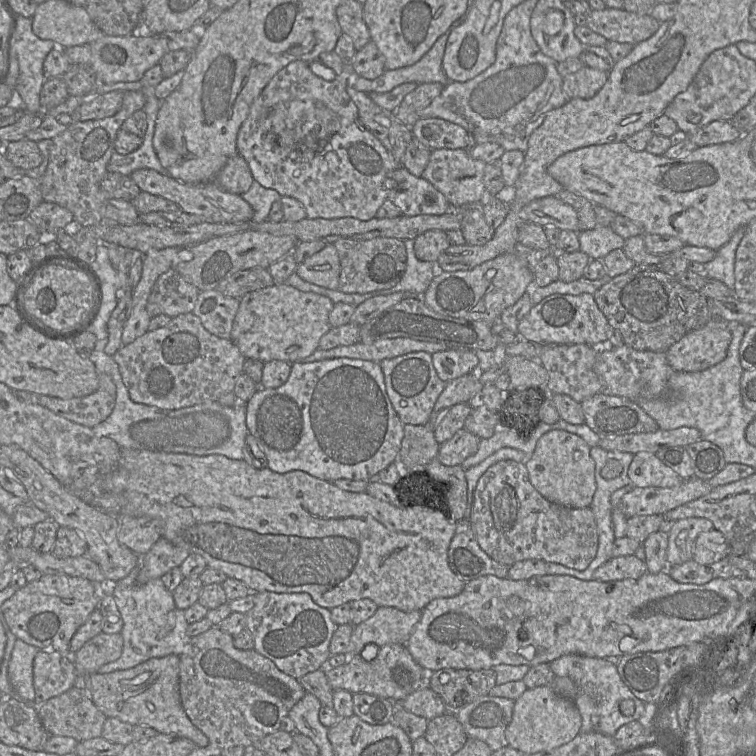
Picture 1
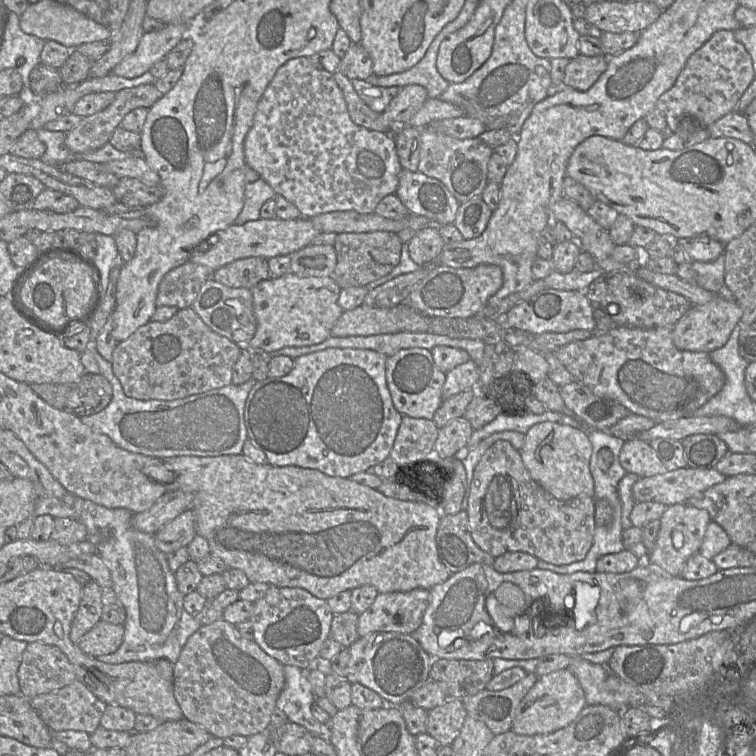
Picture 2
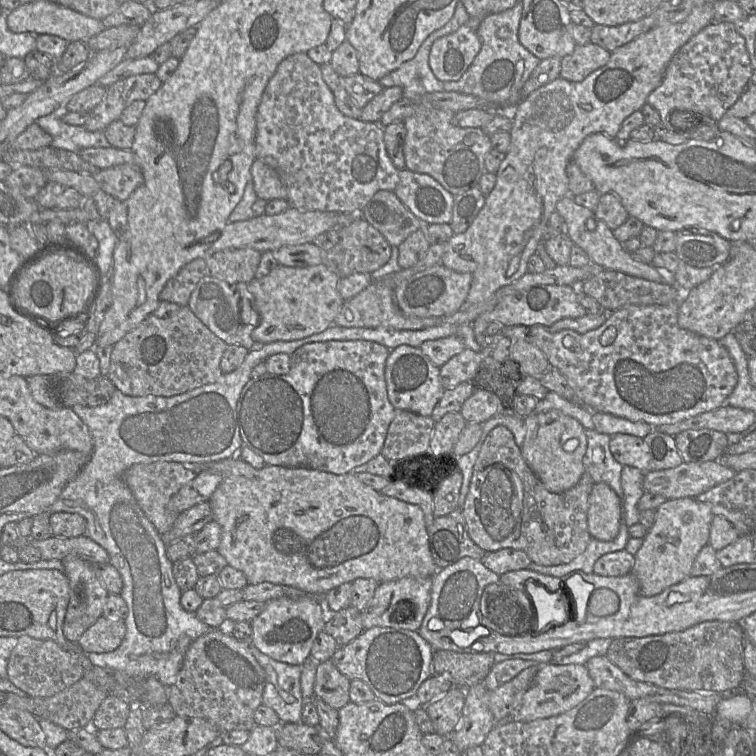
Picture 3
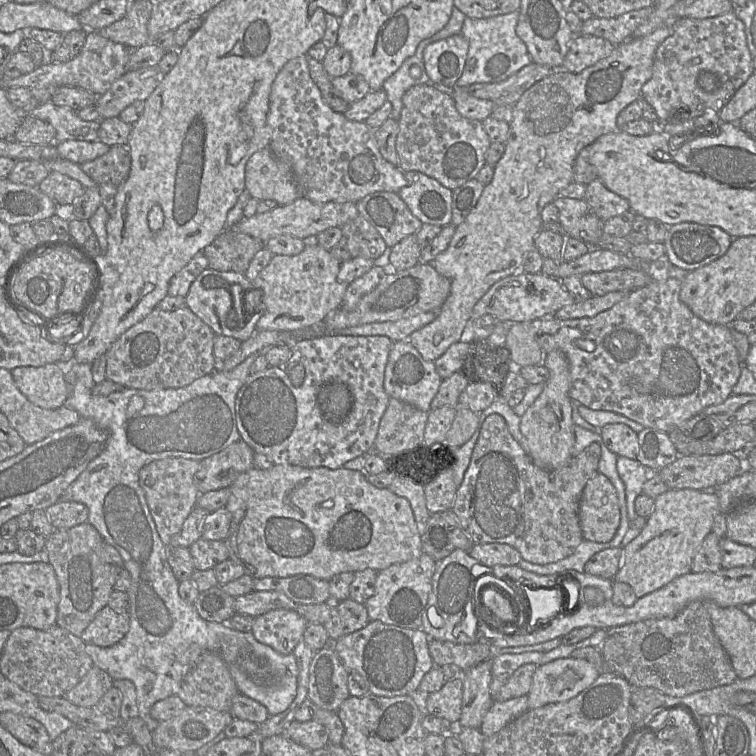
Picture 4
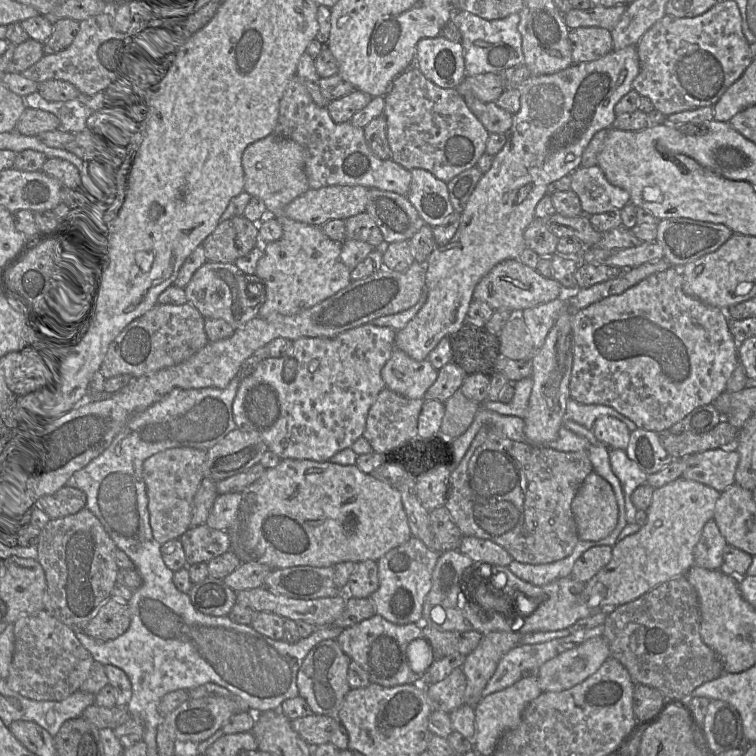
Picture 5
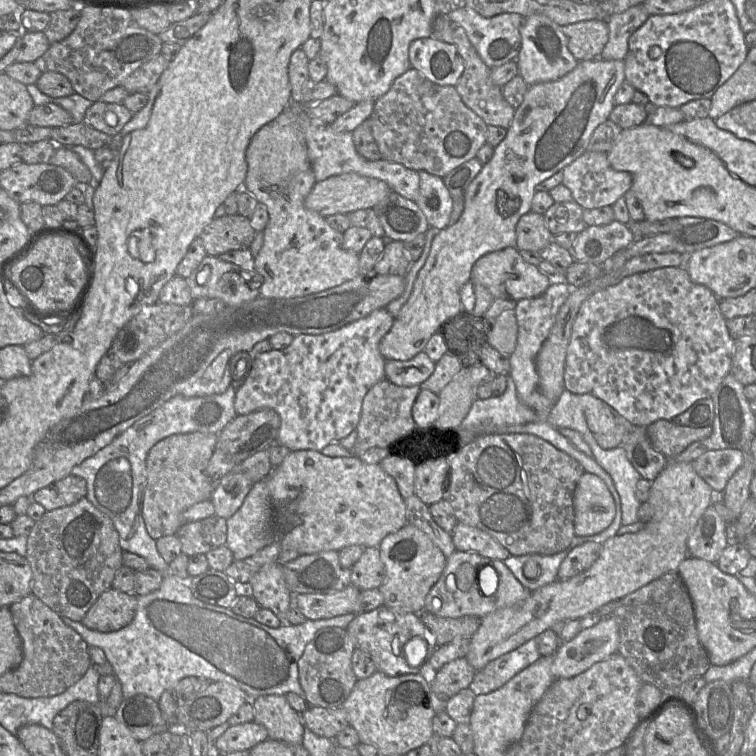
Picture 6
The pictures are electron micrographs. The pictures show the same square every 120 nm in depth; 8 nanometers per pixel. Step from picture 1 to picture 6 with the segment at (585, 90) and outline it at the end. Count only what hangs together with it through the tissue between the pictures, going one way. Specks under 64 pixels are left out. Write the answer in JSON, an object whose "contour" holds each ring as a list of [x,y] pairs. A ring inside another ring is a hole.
{"contour":[[[593,19],[568,24],[561,27],[567,38],[567,47],[577,61],[598,58],[609,39],[609,29],[606,19]]]}

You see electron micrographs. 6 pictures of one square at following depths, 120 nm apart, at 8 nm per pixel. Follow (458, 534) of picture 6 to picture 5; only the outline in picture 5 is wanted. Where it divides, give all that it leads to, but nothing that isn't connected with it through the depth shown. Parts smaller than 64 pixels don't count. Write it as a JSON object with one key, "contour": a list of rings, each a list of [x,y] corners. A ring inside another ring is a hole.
{"contour":[[[463,536],[459,551],[469,556],[475,563],[508,567],[513,561],[511,555],[500,545],[491,540],[472,536]]]}

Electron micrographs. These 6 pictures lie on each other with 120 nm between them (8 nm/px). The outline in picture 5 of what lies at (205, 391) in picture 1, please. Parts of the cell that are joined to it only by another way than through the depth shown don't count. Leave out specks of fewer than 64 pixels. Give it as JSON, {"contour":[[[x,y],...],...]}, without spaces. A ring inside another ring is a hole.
{"contour":[[[157,303],[111,342],[99,370],[106,379],[122,374],[139,378],[182,363],[208,343],[204,323],[205,318],[191,303]]]}

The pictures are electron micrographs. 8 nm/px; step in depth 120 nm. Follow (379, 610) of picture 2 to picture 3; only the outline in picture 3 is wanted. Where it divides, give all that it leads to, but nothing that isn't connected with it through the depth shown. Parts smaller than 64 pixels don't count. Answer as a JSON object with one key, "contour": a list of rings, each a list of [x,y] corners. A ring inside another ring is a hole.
{"contour":[[[414,577],[379,583],[373,598],[361,611],[364,630],[379,626],[418,631],[431,602],[432,583],[432,578]]]}

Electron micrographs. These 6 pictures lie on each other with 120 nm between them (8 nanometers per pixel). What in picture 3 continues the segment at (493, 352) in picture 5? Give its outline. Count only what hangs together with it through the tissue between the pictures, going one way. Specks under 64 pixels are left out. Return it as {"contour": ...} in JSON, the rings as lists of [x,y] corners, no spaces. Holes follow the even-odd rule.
{"contour":[[[486,357],[477,371],[473,384],[476,388],[494,393],[501,401],[504,410],[513,410],[517,387],[526,376],[521,366],[513,359],[498,362]]]}

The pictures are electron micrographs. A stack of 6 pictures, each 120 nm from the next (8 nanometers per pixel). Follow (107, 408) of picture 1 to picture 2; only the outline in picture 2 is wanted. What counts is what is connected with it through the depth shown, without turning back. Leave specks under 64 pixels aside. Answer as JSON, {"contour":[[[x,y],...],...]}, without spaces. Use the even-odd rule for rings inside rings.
{"contour":[[[86,373],[77,382],[29,384],[33,391],[49,405],[77,417],[102,411],[112,399],[112,385],[102,374]]]}

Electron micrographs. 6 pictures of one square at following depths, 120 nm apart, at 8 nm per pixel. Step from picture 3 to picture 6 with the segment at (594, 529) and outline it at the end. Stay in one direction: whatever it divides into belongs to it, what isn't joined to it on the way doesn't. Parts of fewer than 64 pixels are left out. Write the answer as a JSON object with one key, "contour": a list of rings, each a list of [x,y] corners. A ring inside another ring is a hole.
{"contour":[[[584,472],[573,496],[574,529],[577,536],[591,536],[604,531],[614,520],[616,504],[604,481]]]}

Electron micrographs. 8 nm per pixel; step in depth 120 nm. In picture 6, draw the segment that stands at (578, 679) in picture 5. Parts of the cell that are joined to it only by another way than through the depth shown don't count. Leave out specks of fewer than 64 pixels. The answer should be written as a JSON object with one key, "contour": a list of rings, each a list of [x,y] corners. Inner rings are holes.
{"contour":[[[615,617],[601,618],[597,624],[582,629],[571,640],[560,642],[551,673],[554,679],[575,677],[616,653],[618,644],[619,629]]]}

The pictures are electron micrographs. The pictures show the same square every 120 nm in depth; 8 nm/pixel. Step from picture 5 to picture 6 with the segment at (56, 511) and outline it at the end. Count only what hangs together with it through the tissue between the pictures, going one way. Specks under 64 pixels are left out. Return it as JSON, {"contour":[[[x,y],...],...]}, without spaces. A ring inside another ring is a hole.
{"contour":[[[71,473],[63,479],[36,491],[32,495],[32,501],[42,505],[46,511],[50,511],[73,505],[86,496],[86,481]]]}

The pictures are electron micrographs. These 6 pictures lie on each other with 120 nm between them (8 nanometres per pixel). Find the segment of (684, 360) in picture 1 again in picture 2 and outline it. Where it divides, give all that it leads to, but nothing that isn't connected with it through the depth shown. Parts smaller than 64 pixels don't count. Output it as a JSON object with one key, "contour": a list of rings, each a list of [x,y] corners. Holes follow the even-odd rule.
{"contour":[[[717,294],[706,304],[693,305],[674,326],[672,339],[675,346],[680,350],[707,353],[724,346],[743,314],[742,308],[733,299],[732,295]]]}

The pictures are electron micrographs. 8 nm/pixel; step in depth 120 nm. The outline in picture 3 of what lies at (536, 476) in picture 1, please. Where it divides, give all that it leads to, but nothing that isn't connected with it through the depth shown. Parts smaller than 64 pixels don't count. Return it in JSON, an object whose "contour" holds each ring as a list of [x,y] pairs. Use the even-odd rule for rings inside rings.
{"contour":[[[558,410],[532,413],[524,418],[524,423],[526,435],[522,454],[545,488],[553,493],[562,493],[574,487],[585,473],[586,429],[575,418]]]}

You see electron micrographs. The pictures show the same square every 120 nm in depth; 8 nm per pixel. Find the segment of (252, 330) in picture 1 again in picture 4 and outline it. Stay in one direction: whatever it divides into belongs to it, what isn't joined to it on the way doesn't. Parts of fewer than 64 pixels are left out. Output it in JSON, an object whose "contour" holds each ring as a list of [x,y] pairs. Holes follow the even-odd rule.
{"contour":[[[313,240],[308,241],[305,249],[297,255],[274,255],[257,278],[251,281],[263,302],[258,306],[263,306],[263,313],[256,329],[301,330],[321,323],[343,302],[348,285],[338,280],[340,264],[330,251]]]}

